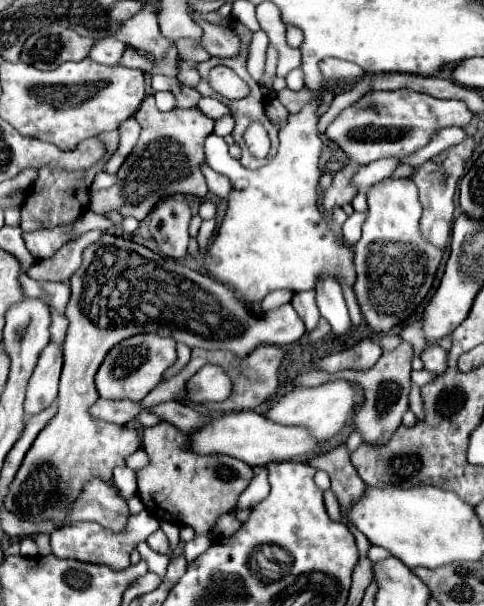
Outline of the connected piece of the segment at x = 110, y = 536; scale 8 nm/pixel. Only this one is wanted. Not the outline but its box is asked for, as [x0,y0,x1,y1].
[51,510,159,570]

